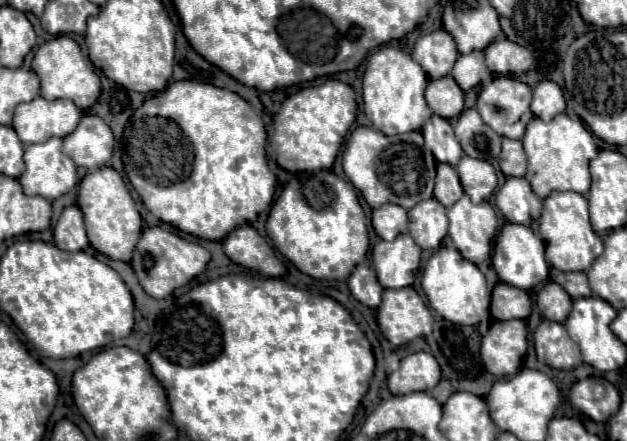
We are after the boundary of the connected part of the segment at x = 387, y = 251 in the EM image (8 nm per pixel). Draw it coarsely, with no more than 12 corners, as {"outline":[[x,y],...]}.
{"outline":[[410,234],[372,248],[384,288],[412,286],[422,250]]}

